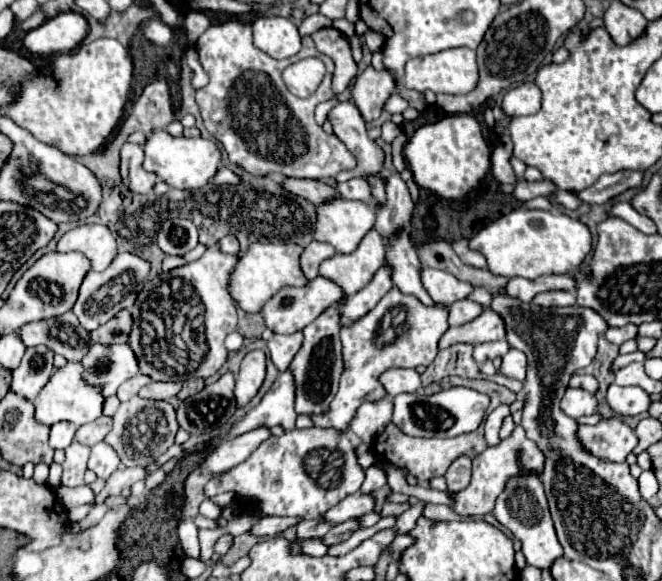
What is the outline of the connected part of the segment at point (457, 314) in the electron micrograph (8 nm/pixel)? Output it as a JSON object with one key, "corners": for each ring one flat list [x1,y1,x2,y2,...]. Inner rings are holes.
{"corners":[[461,299,449,307,449,325,469,323,475,317,479,317,481,311,483,311,483,307,479,303,469,301,469,299]]}

